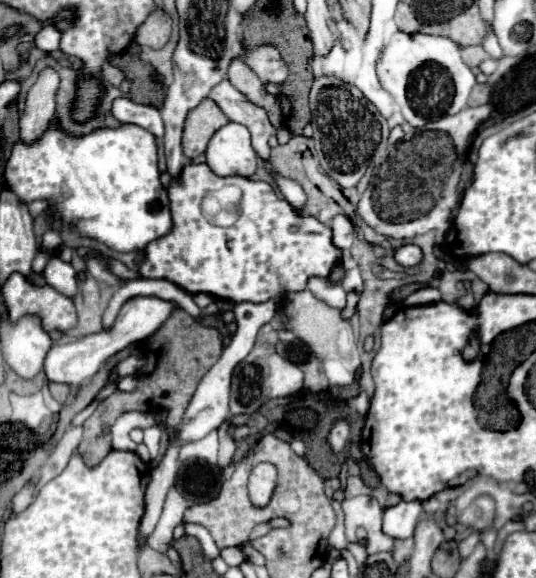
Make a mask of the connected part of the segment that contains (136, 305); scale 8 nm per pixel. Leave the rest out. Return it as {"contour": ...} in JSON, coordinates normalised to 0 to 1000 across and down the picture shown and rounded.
{"contour":[[[254,514],[231,524],[209,569],[190,569],[187,576],[157,580],[142,590],[116,593],[116,597],[101,593],[82,625],[82,642],[86,642],[90,659],[123,663],[123,666],[153,666],[157,659],[179,649],[179,642],[198,628],[201,618],[235,604],[243,593],[265,590],[272,587],[272,580],[284,580],[295,569],[295,559],[302,559],[302,552],[317,545],[317,531],[328,531],[328,528],[317,521],[291,517],[291,514]]]}

